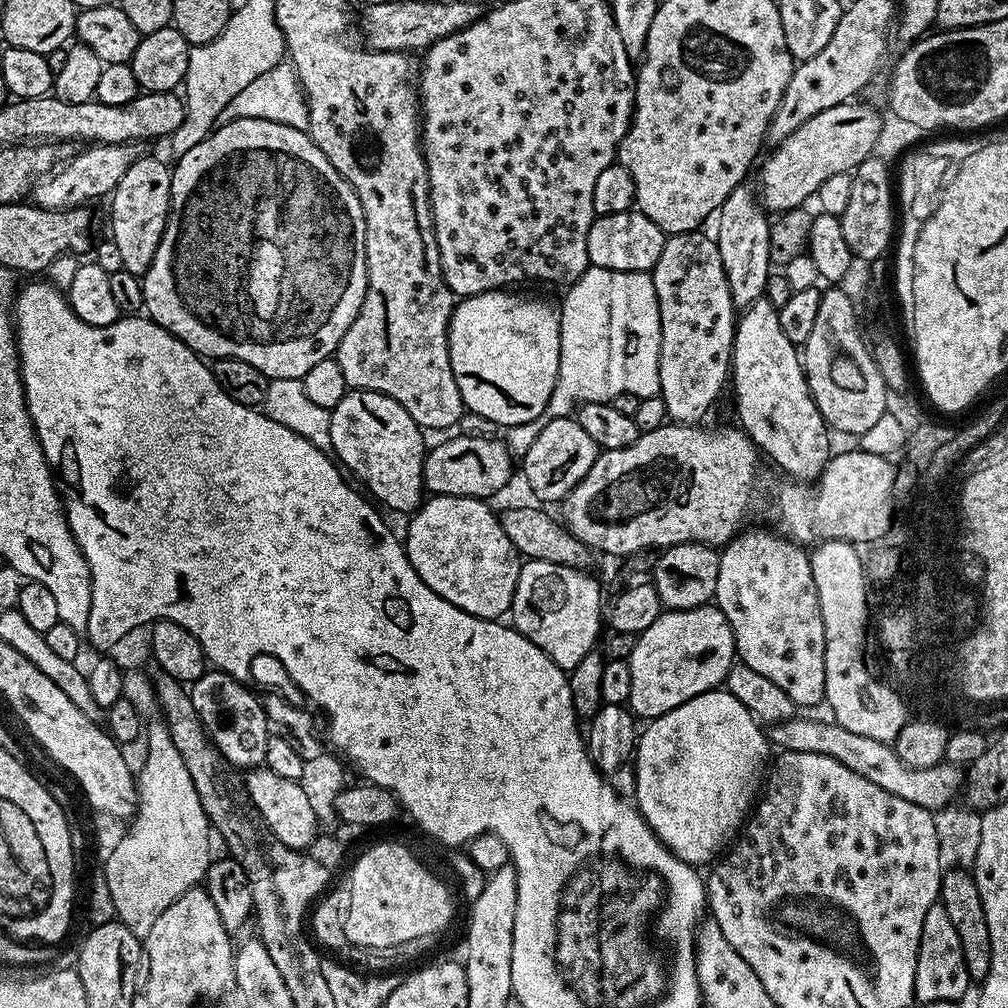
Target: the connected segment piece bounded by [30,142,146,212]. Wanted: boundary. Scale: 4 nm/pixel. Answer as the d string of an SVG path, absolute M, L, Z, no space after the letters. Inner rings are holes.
M143 143L131 144L97 144L85 147L85 152L77 154L73 160L68 160L59 165L51 174L44 177L30 196L36 207L62 212L70 208L91 205L91 200L99 196L107 197L122 182L122 177L134 162L138 162L145 155L146 148Z

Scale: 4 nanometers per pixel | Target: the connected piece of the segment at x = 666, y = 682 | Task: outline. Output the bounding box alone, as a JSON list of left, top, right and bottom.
[627,603,737,721]

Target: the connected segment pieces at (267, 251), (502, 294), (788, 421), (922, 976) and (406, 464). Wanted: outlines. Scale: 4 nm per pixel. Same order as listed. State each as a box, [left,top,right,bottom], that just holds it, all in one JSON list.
[[142,118,368,380],[448,290,560,430],[730,298,834,482],[914,903,970,1006],[330,390,426,514]]

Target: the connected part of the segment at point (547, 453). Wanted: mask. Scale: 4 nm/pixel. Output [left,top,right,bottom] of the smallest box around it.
[522,418,597,506]

